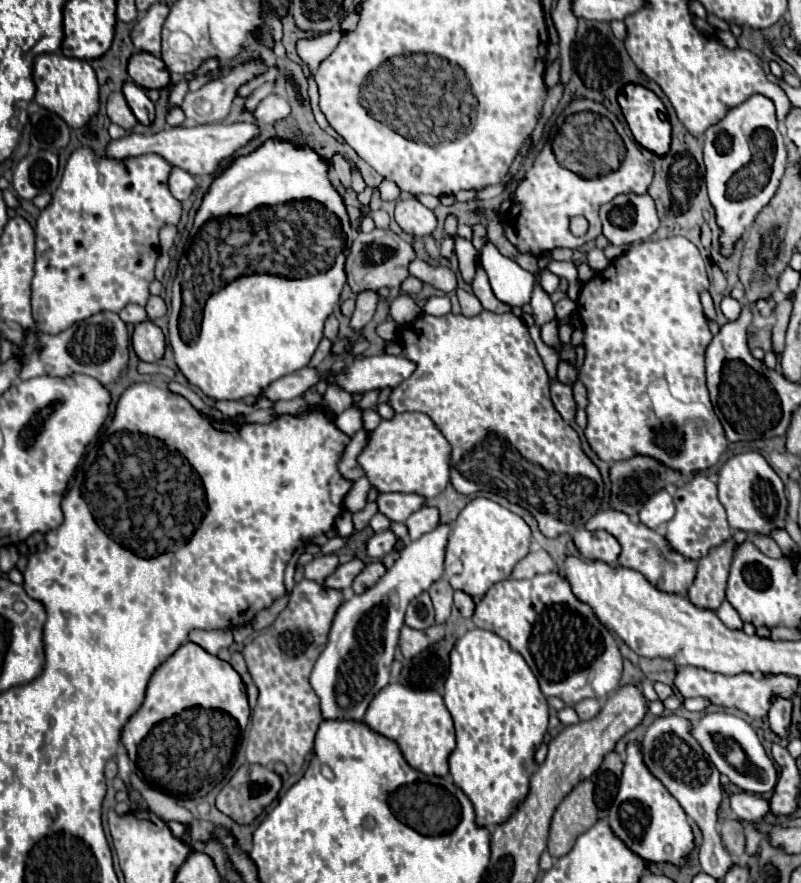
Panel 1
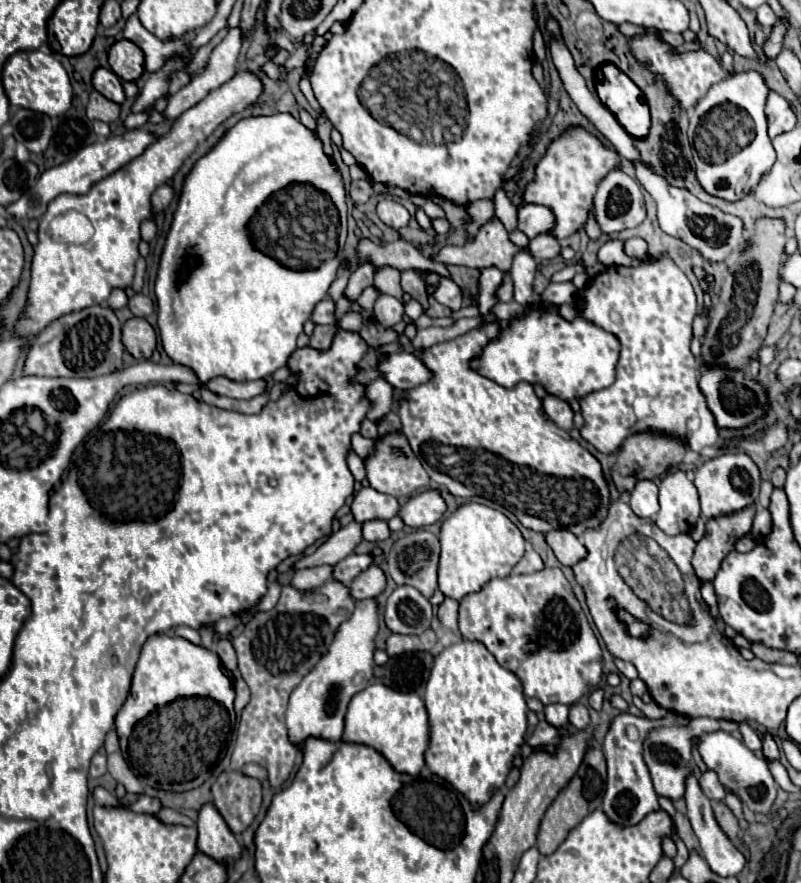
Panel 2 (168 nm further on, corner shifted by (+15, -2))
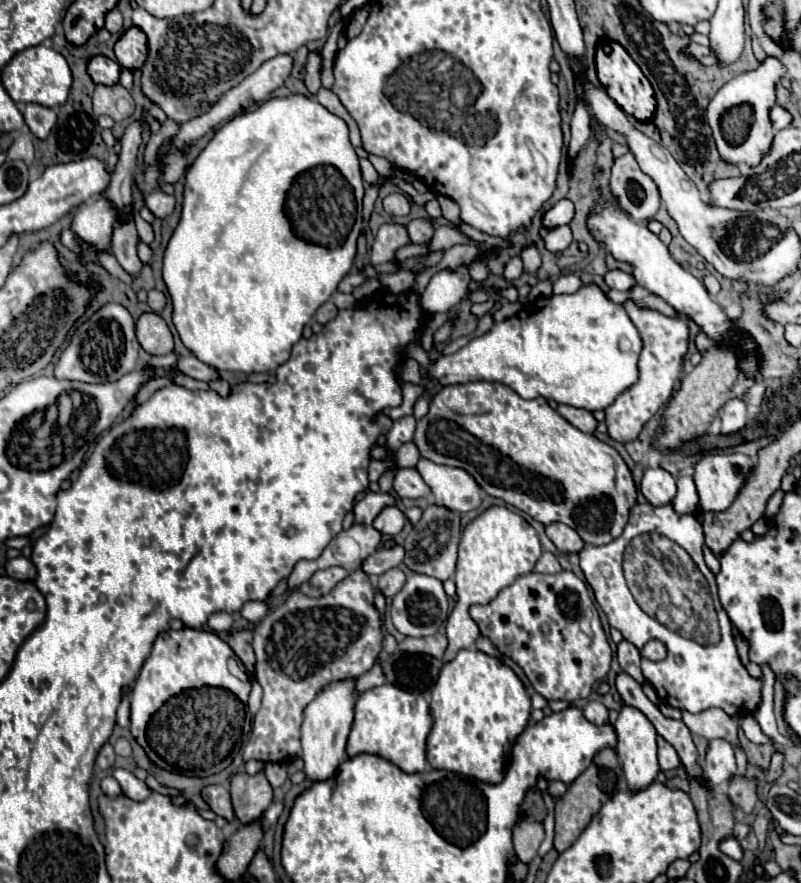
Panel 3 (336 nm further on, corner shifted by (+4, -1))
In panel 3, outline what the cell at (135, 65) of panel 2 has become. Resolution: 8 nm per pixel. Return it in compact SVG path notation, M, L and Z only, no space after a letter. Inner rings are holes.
M131 27L115 43L115 57L125 69L139 69L147 59L147 37L139 27Z

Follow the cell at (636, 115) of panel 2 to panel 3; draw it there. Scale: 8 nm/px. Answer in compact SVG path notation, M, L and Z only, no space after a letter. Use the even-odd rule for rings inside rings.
M599 41L597 45L597 55L595 55L595 65L597 65L597 77L601 81L601 85L605 87L605 91L609 93L609 97L631 117L635 117L641 123L651 121L651 117L655 115L655 93L651 83L647 81L647 77L641 73L641 69L637 67L637 63L629 57L629 53L615 41Z

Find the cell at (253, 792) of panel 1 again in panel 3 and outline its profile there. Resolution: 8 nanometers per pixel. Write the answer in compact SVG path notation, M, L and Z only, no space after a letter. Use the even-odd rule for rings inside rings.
M237 773L231 779L231 801L239 823L249 825L251 821L259 821L271 799L273 789L263 773L257 773L253 777L247 773Z

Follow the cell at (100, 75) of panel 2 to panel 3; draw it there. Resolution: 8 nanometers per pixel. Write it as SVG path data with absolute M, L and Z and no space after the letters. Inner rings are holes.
M97 55L89 61L89 67L87 67L91 79L97 83L97 85L115 85L119 83L119 75L121 75L121 67L117 61L111 61L103 55Z

